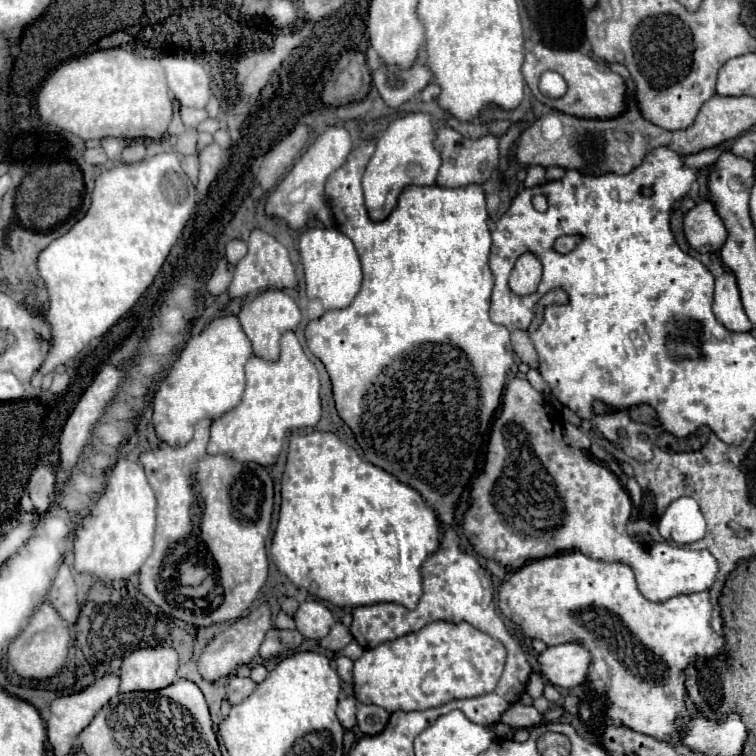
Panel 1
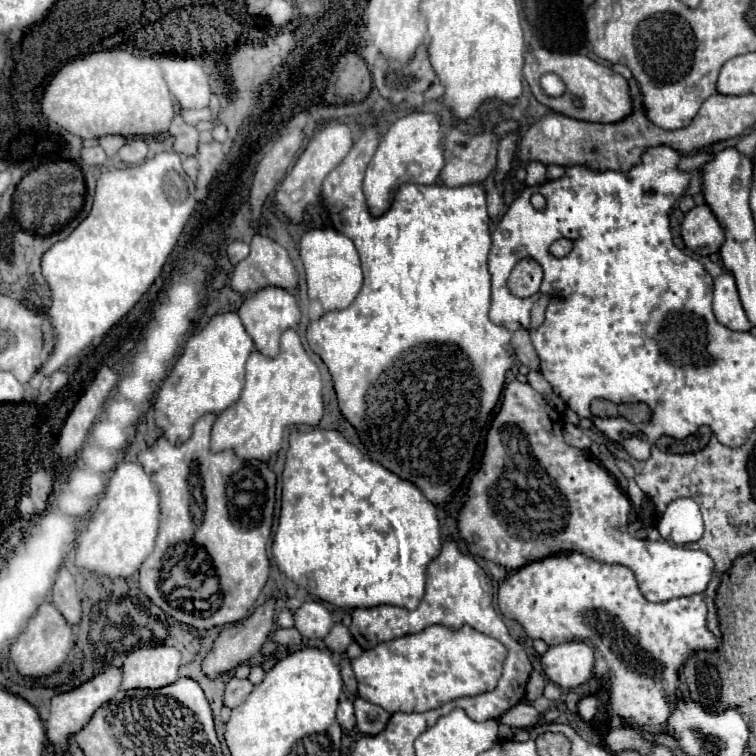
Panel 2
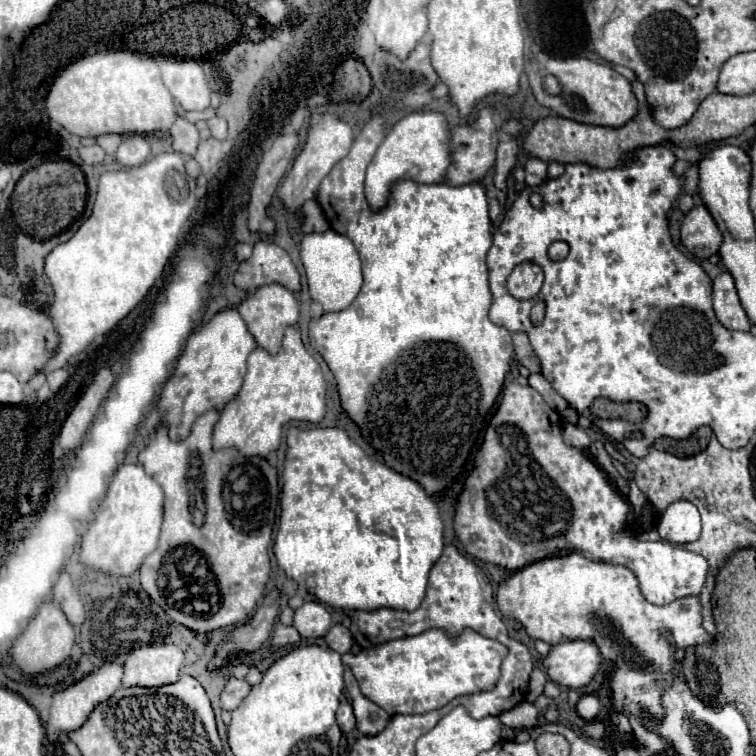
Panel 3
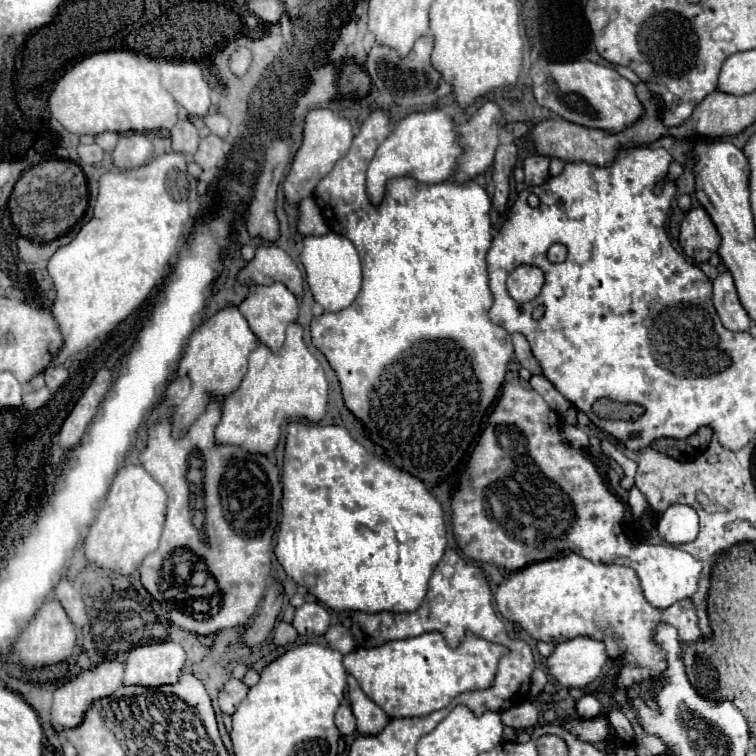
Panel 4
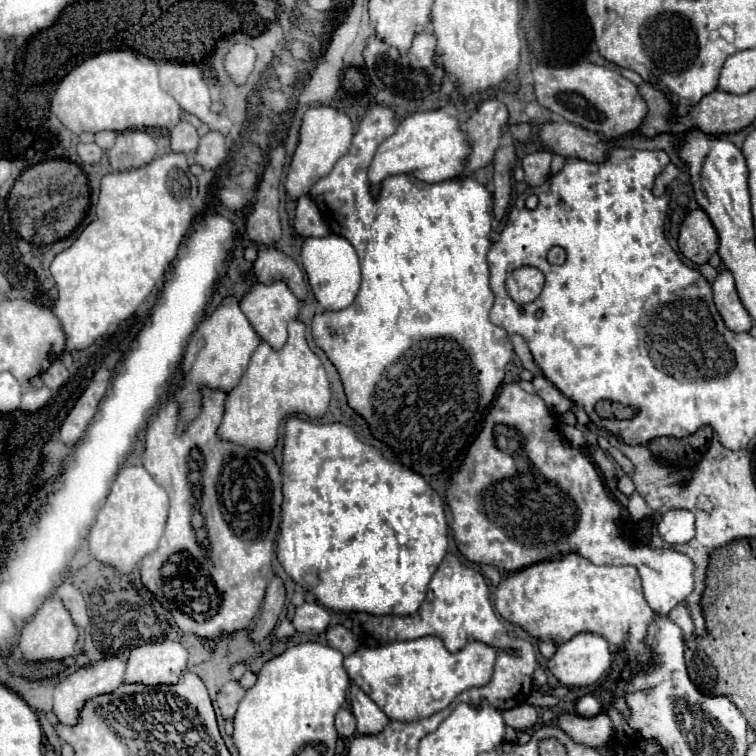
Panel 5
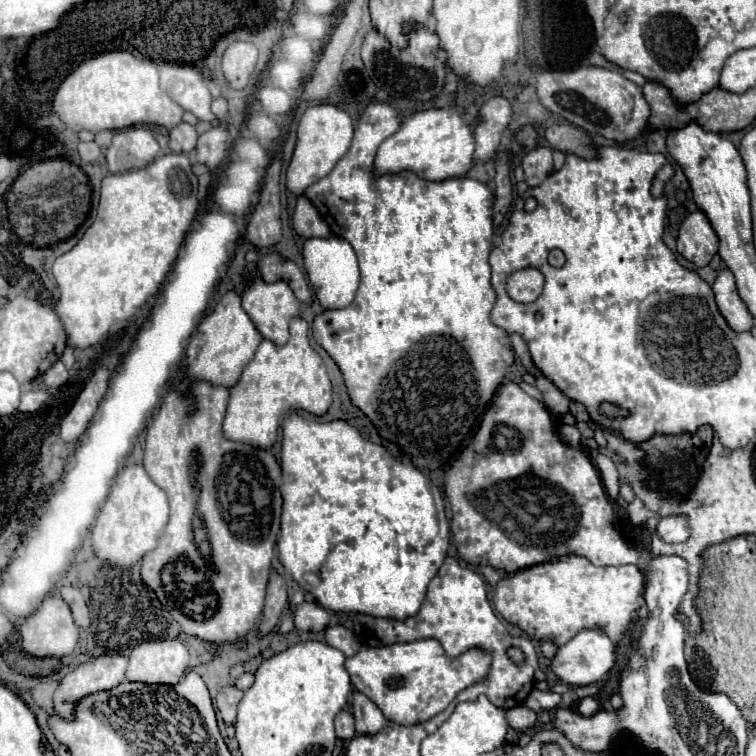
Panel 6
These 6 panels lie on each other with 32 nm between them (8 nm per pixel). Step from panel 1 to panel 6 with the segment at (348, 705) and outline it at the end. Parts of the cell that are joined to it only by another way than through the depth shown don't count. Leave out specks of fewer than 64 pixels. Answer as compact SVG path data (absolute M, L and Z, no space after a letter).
M342 710L336 716L336 734L342 740L350 740L356 734L356 730L354 730L354 716L348 710Z

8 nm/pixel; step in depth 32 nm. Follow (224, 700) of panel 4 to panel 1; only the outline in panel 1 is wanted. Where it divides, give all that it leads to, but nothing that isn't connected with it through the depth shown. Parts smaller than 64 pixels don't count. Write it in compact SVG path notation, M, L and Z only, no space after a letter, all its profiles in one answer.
M230 676L228 678L228 686L226 686L226 696L230 700L230 704L238 704L242 702L246 696L250 696L256 690L256 682L252 682L250 678L240 678L240 676Z

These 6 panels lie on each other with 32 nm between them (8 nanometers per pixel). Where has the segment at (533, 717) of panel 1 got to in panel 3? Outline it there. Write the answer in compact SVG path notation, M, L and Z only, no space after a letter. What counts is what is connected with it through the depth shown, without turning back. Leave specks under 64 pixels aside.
M520 702L516 708L500 714L500 722L510 728L534 728L538 724L538 710L530 702Z

